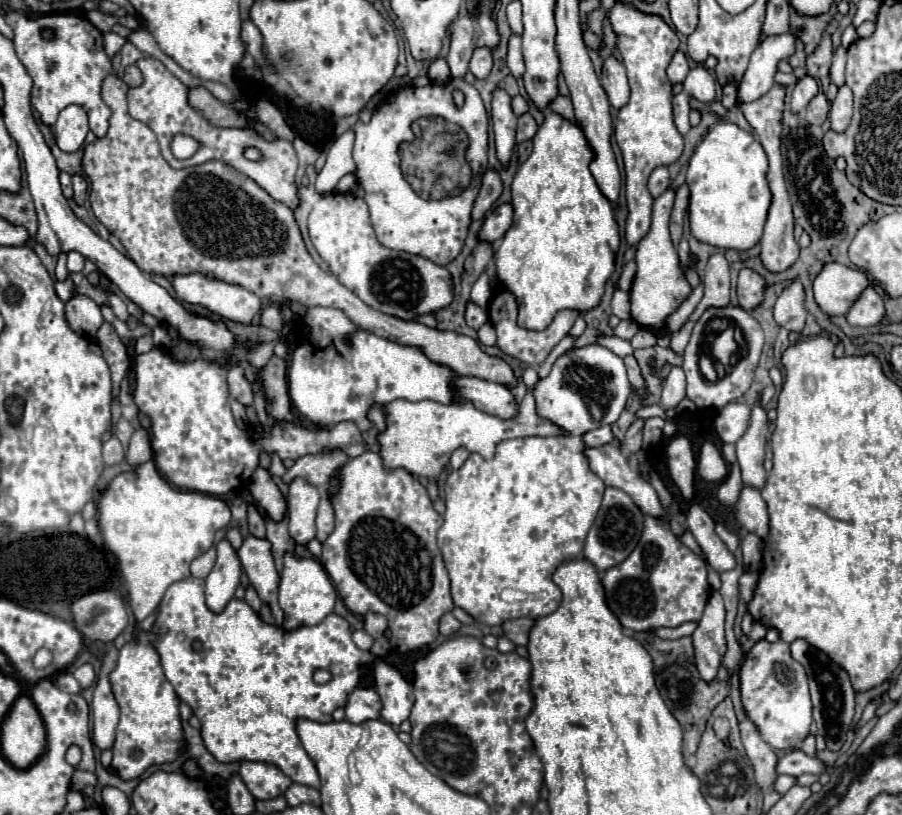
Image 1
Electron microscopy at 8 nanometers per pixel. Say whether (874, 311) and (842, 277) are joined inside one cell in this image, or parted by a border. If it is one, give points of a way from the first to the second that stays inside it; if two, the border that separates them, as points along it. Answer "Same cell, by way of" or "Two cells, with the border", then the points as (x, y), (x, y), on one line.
Two cells, with the border (846, 316), (852, 303), (870, 285)

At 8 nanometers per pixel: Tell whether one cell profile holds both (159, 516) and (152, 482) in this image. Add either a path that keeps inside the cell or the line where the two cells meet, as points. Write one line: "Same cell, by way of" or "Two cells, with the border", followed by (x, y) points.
Same cell, by way of (155, 499)

